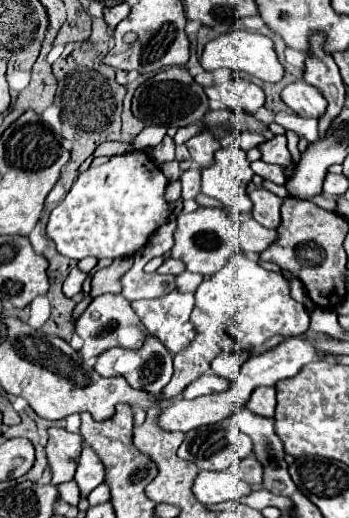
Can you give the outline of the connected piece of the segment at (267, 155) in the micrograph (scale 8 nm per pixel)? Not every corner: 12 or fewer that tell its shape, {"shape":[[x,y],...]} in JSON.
{"shape":[[276,135],[262,143],[262,161],[284,167],[286,179],[292,165],[286,137]]}

